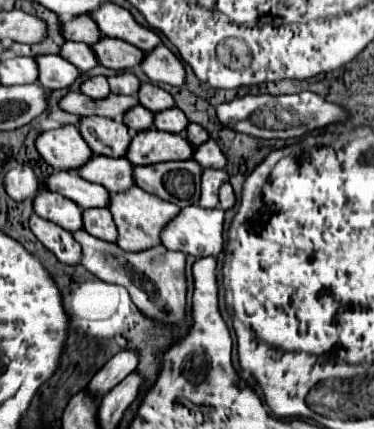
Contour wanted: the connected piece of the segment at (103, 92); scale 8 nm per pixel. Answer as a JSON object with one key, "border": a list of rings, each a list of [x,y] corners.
{"border":[[[90,76],[88,80],[82,82],[80,92],[90,98],[104,98],[110,94],[110,88],[108,88],[108,82],[104,76]]]}

